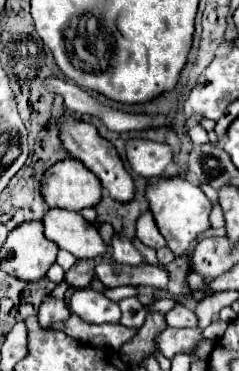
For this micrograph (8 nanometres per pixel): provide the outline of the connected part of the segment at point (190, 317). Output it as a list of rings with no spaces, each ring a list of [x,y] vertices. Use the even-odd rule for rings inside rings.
[[[174,306],[168,314],[166,314],[166,322],[168,326],[174,326],[174,328],[196,328],[198,326],[198,318],[194,314],[194,310],[190,310],[188,306]]]

